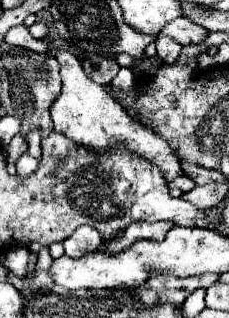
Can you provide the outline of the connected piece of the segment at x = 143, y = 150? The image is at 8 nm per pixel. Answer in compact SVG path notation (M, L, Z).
M56 50L56 60L60 64L60 76L62 76L62 94L58 100L52 104L52 122L54 122L54 132L60 132L74 140L76 144L82 144L84 148L90 148L98 154L108 152L110 148L116 148L124 144L128 150L132 150L136 156L152 162L158 166L162 172L162 178L166 182L172 182L176 176L182 176L180 160L172 154L170 146L156 134L152 134L150 128L144 128L138 124L134 118L130 118L124 108L104 90L104 86L92 82L84 70L80 60L66 52L66 50Z

